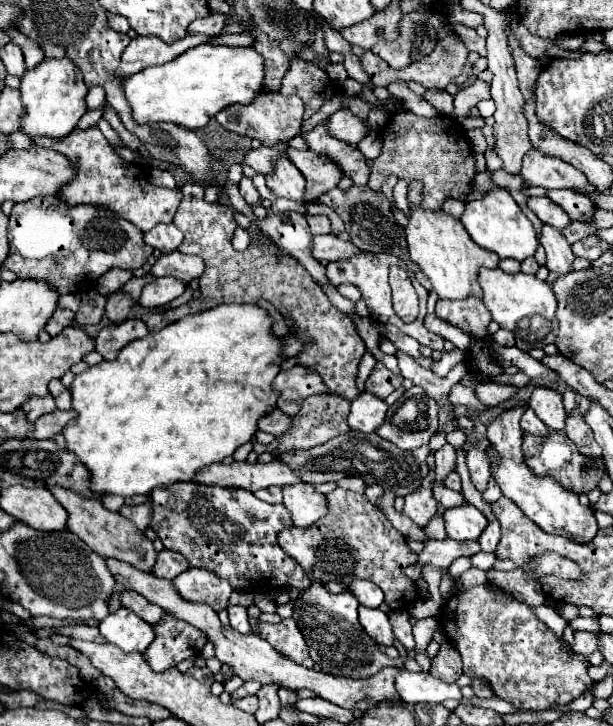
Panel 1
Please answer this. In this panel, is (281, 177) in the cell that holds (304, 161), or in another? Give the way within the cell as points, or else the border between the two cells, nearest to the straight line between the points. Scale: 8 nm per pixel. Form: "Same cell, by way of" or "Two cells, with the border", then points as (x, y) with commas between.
Two cells, with the border (286, 153), (288, 160), (300, 170), (302, 176), (306, 179), (305, 203)

